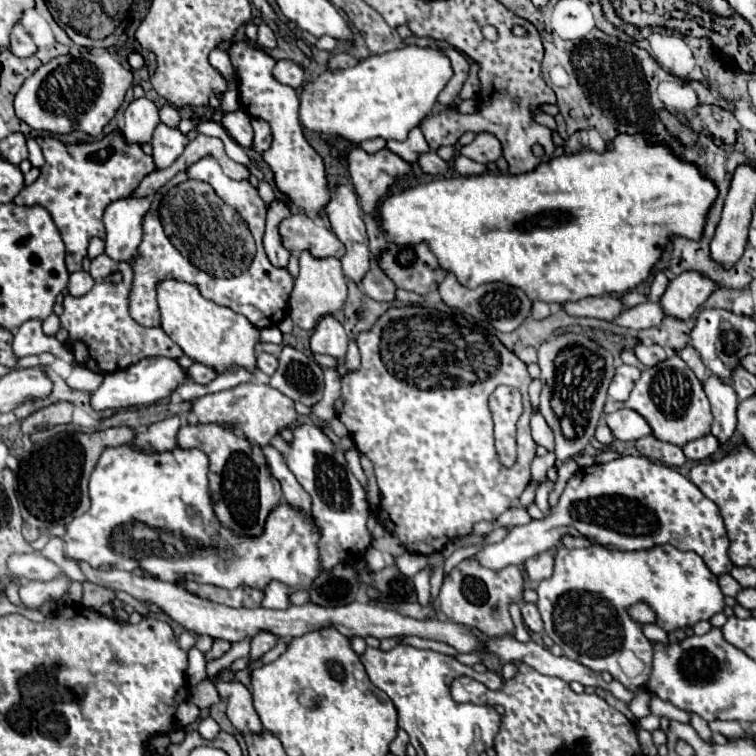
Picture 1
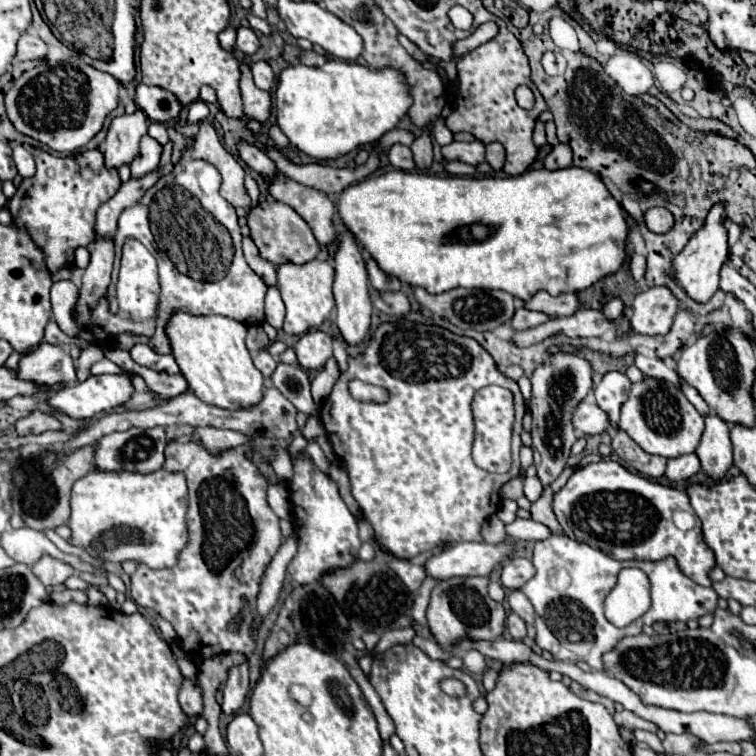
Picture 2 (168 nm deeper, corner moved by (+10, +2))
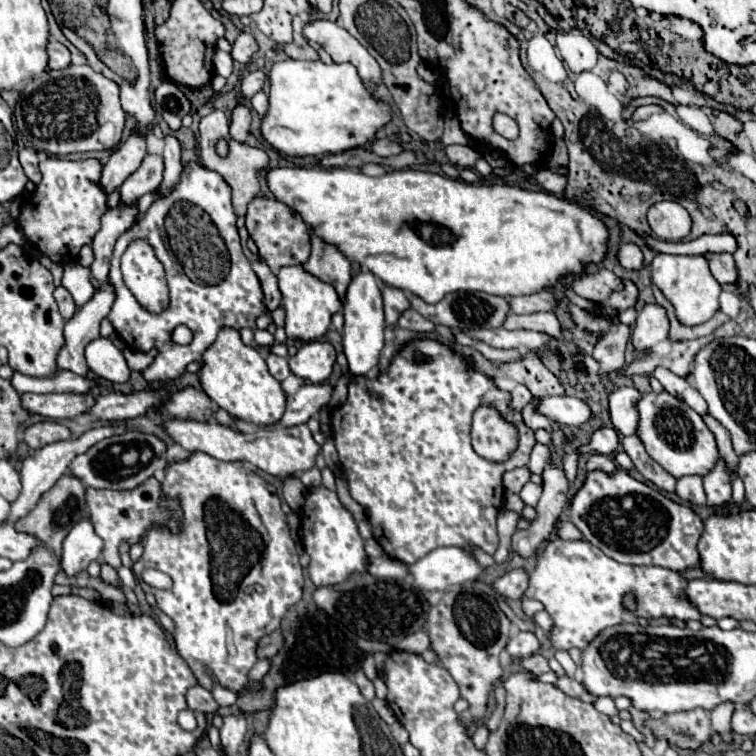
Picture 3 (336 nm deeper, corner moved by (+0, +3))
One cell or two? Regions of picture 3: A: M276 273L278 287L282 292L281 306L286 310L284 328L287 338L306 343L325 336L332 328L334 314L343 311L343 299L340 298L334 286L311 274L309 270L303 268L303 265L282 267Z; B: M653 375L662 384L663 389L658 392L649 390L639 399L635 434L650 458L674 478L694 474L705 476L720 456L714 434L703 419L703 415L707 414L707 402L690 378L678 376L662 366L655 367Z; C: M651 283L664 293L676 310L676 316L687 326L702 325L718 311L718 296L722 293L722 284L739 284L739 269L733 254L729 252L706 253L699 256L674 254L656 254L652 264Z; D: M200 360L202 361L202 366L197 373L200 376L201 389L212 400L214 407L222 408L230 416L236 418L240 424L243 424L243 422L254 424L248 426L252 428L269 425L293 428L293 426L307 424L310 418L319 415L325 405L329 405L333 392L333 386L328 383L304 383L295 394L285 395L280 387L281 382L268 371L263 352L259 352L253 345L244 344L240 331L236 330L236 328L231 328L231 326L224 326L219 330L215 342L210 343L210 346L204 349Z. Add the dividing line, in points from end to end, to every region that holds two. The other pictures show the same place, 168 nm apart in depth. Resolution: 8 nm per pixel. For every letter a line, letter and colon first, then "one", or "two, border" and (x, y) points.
A: one
B: two, border (663, 389), (683, 400), (702, 415)
C: two, border (705, 255), (708, 259), (712, 275), (721, 284)
D: two, border (286, 395), (283, 413), (272, 424)

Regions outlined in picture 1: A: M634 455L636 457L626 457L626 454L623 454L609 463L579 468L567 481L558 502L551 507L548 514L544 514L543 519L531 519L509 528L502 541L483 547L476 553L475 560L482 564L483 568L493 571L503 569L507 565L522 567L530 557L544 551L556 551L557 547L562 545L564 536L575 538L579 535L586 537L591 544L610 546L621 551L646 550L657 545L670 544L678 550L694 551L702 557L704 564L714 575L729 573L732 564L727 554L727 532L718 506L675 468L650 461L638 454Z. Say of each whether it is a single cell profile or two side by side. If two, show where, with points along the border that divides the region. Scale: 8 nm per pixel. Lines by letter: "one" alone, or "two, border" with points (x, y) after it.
A: one

